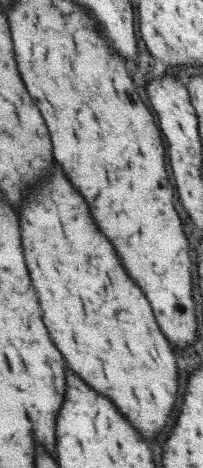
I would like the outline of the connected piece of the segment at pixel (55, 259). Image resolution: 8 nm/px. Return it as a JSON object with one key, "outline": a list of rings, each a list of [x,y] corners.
{"outline":[[[54,166],[52,172],[54,174],[46,184],[36,186],[26,196],[20,214],[21,245],[24,246],[25,263],[38,294],[43,322],[56,348],[64,354],[67,366],[74,368],[74,372],[102,396],[110,398],[124,418],[136,426],[144,440],[154,440],[166,428],[178,398],[176,356],[162,336],[142,290],[126,276],[112,244],[98,232],[84,198],[72,188],[58,166]]]}

